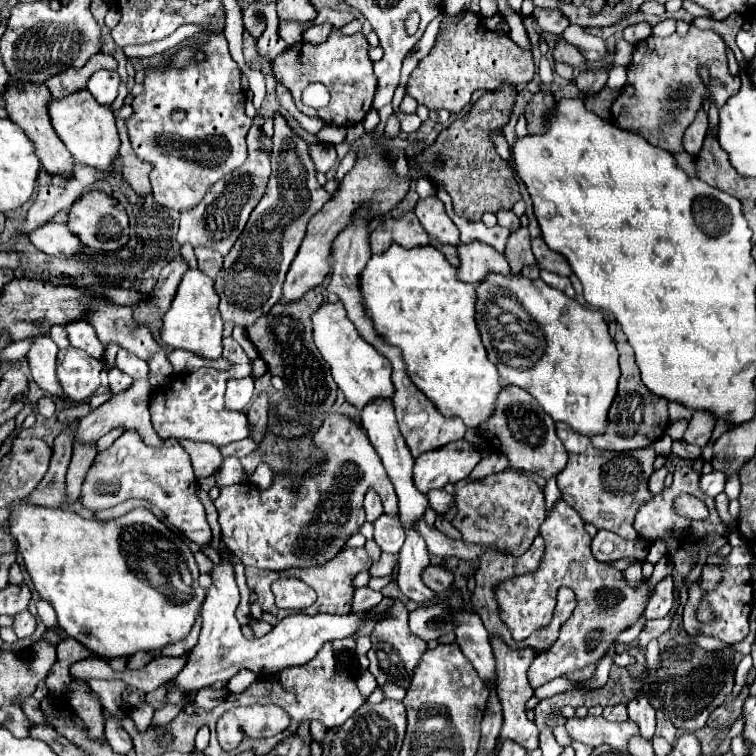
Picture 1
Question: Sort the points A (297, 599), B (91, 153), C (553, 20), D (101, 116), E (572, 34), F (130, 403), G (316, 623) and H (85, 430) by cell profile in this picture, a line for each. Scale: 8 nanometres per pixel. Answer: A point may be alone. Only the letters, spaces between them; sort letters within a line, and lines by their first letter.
A
B D
C
E
F H
G

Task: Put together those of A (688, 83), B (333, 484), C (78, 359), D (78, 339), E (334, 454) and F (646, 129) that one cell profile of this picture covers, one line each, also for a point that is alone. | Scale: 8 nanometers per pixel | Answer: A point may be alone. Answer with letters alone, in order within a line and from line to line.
A F
B E
C
D

